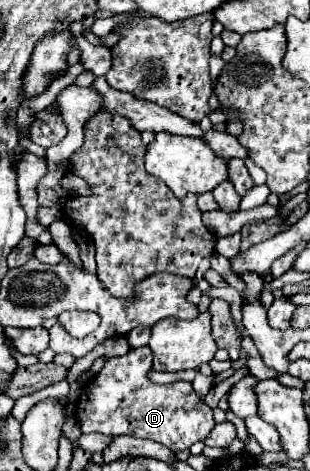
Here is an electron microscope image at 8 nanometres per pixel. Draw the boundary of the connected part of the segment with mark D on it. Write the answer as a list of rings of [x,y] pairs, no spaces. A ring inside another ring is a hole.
[[[148,347],[132,349],[122,357],[108,359],[96,379],[82,387],[76,401],[76,417],[82,433],[96,431],[116,437],[120,431],[120,435],[158,441],[174,453],[190,449],[196,441],[204,441],[210,429],[216,425],[212,409],[194,393],[188,381],[176,381],[170,385],[152,383],[146,377],[150,369]]]

